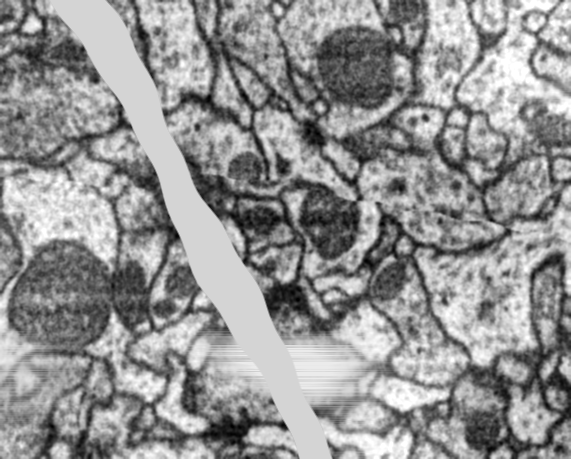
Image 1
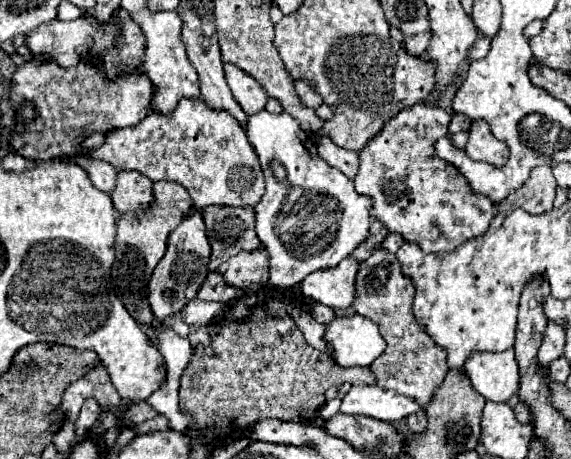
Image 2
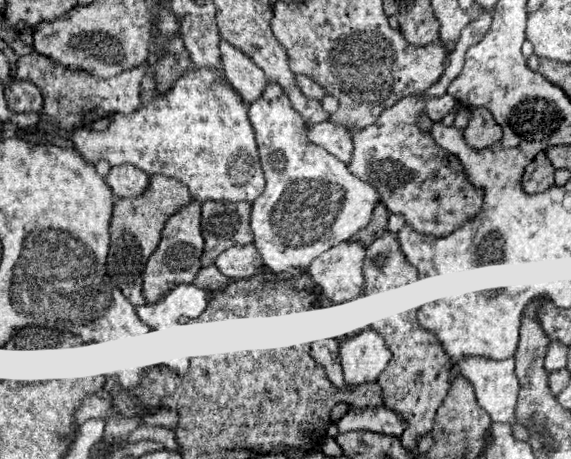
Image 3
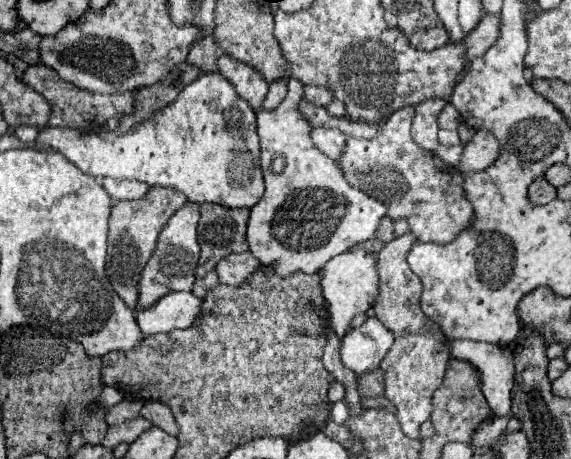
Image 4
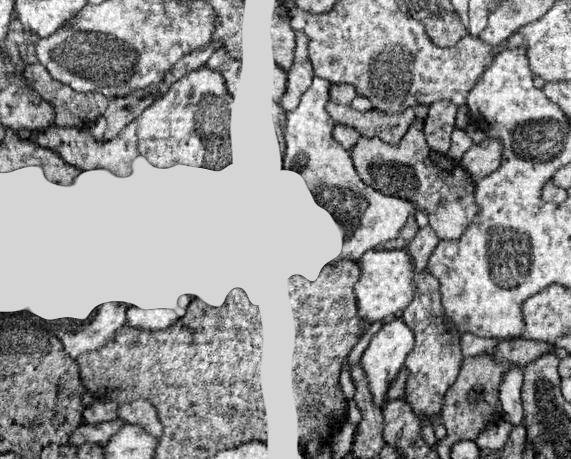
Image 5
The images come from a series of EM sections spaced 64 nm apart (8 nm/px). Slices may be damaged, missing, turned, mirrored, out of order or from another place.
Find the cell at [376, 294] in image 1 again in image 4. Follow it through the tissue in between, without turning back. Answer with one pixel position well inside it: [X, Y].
[416, 366]

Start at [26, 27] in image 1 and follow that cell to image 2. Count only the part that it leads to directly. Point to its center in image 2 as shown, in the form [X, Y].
[67, 12]

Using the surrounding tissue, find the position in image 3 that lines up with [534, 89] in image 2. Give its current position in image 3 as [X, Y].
[532, 71]

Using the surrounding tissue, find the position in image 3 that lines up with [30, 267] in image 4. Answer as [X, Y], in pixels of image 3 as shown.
[29, 259]

